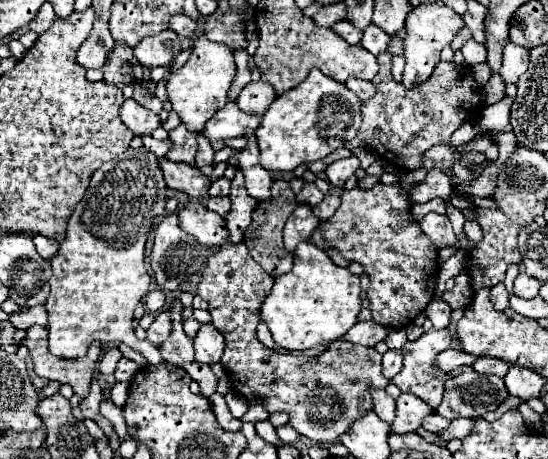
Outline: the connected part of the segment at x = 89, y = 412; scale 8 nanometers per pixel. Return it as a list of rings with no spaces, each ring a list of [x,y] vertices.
[[[93,381],[93,383],[91,383],[91,393],[89,393],[89,397],[85,397],[79,407],[81,407],[85,419],[93,419],[93,421],[105,431],[105,435],[111,437],[111,435],[113,435],[113,425],[99,413],[101,397],[103,397],[103,395],[101,395],[101,387],[97,385],[97,381]]]

